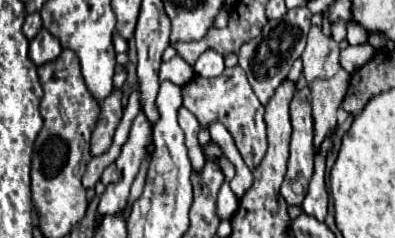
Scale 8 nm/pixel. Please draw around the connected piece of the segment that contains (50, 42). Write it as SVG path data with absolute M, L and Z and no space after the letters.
M40 29L38 35L30 41L30 51L28 57L36 63L36 65L44 65L48 61L54 61L60 55L62 47L60 41L56 41L54 35L50 35L46 29Z

